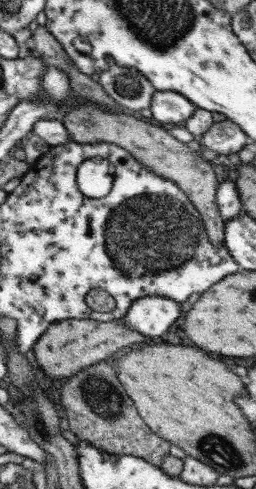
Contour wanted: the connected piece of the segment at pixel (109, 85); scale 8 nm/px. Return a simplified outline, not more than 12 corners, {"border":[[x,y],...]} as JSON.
{"border":[[114,65],[99,83],[116,103],[148,109],[156,92],[132,67]]}

